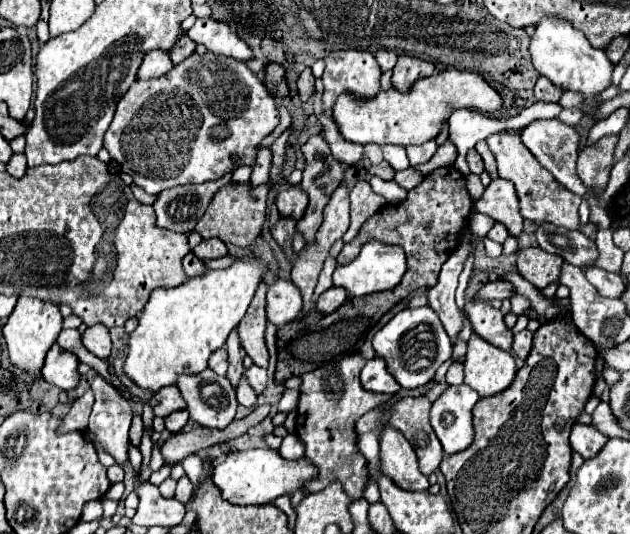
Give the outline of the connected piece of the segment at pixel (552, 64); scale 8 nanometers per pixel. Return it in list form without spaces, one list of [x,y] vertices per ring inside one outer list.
[[[542,18],[532,36],[530,54],[534,68],[542,76],[546,76],[554,86],[562,90],[580,92],[584,96],[584,102],[580,106],[584,118],[590,122],[598,122],[598,106],[602,104],[598,96],[612,84],[612,70],[614,70],[614,64],[608,60],[604,50],[592,48],[590,42],[584,38],[584,34],[574,26],[570,26],[570,22],[562,18]]]

